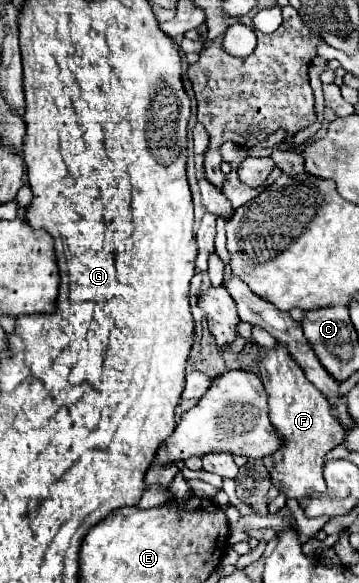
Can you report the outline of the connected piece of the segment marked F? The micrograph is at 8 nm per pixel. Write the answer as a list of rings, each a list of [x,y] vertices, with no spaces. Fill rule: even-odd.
[[[277,342],[273,348],[265,348],[263,358],[259,360],[259,376],[269,394],[271,424],[285,438],[283,448],[273,454],[275,470],[271,480],[287,498],[301,500],[313,492],[325,492],[325,480],[321,474],[323,460],[329,450],[343,442],[343,426],[331,414],[327,398],[305,378],[305,372],[297,366],[285,344]]]

